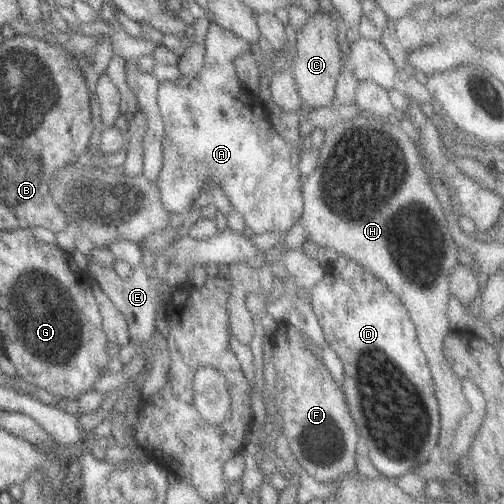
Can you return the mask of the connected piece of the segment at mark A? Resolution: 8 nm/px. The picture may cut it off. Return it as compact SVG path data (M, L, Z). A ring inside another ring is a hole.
M210 23L206 30L206 36L204 39L204 53L202 57L202 65L199 72L194 75L183 76L177 75L173 80L167 82L160 82L156 90L156 107L161 114L161 120L163 120L163 126L165 126L165 132L163 132L163 140L161 140L161 160L160 172L158 173L156 186L159 200L163 205L163 208L169 212L178 216L185 216L188 209L194 205L194 201L199 197L201 188L205 188L205 184L216 184L221 189L221 193L225 195L227 201L229 201L231 208L241 216L241 220L244 222L244 226L247 233L254 233L260 235L263 233L285 233L296 224L302 213L302 202L300 196L300 181L302 179L301 174L297 169L298 156L301 151L297 147L292 147L286 141L283 141L277 133L275 133L270 123L266 123L261 119L258 119L251 111L249 97L250 92L244 90L239 86L237 77L235 76L234 60L235 57L241 56L250 52L251 46L245 40L241 40L234 36L231 32L227 32L222 28L219 28L215 23Z

